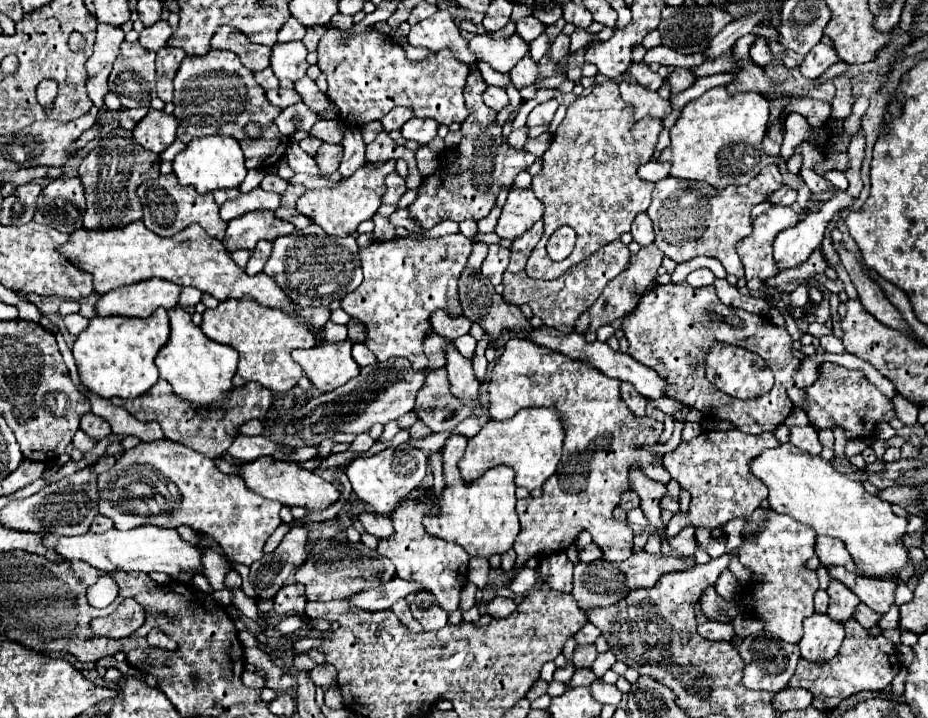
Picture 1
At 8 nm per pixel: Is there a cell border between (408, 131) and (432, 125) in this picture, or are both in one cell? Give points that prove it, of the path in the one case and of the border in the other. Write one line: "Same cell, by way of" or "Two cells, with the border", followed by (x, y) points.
Same cell, by way of (410, 132), (423, 134)

